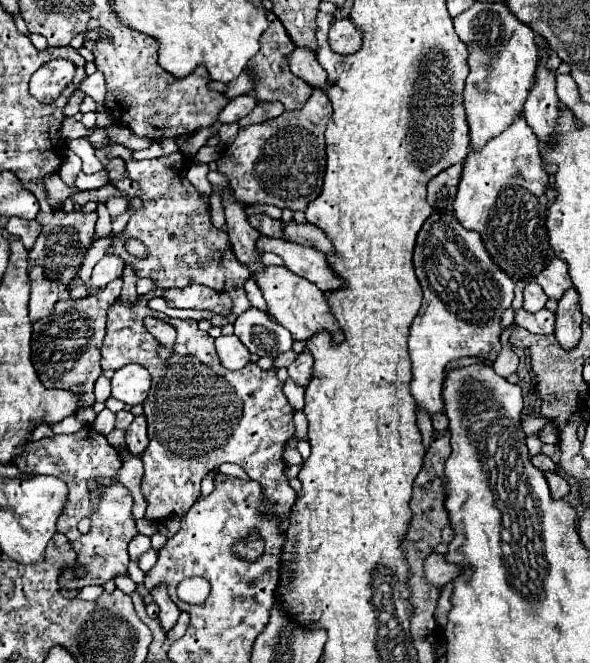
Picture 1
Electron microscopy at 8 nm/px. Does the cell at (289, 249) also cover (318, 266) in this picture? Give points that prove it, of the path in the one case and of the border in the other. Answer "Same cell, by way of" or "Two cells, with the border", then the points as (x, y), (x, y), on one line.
Same cell, by way of (318, 263)

